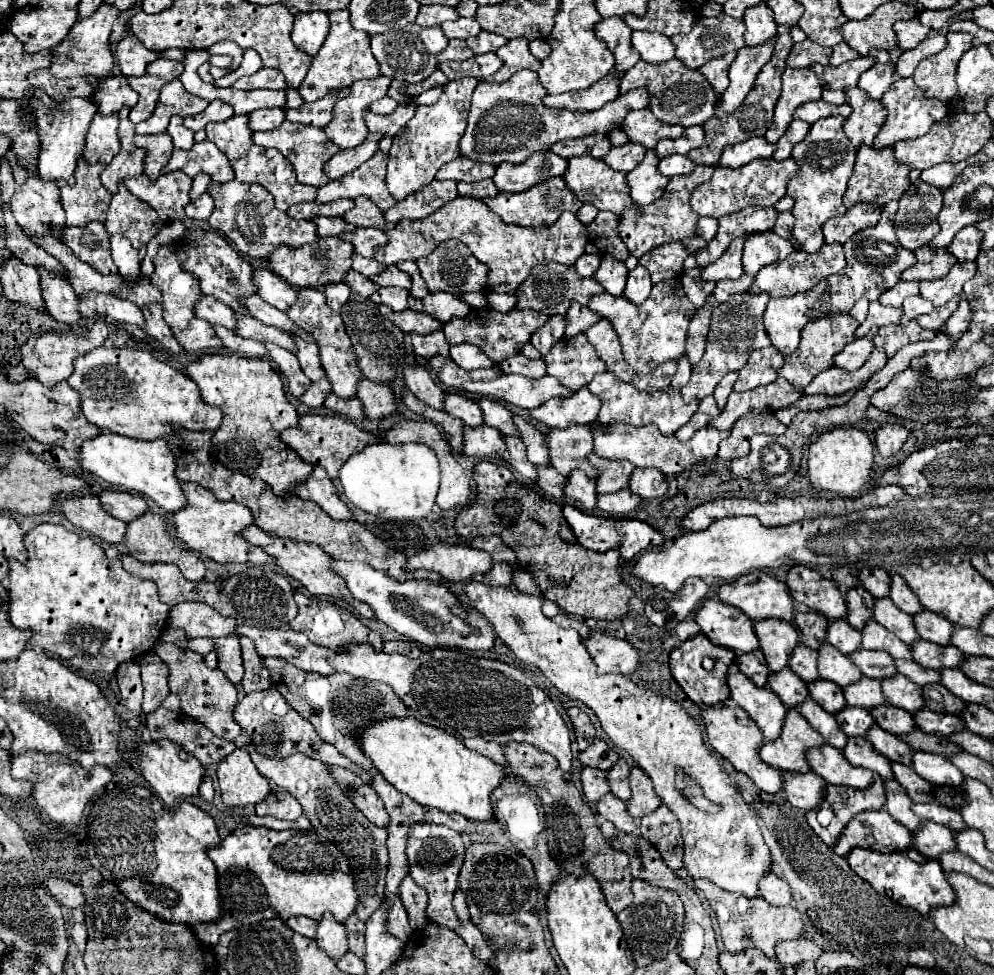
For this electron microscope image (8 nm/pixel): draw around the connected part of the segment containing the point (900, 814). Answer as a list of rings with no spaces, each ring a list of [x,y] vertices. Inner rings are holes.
[[[887,780],[887,802],[885,802],[885,808],[887,812],[897,820],[901,822],[903,826],[907,826],[911,832],[919,830],[921,828],[921,818],[917,818],[917,814],[911,810],[913,802],[911,798],[905,794],[905,788],[897,782],[897,780]]]

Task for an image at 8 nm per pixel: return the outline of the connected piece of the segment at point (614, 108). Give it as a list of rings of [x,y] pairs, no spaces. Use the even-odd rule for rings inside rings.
[[[521,70],[501,84],[479,82],[473,92],[469,126],[459,142],[459,154],[463,158],[473,158],[493,166],[499,166],[501,162],[521,164],[531,154],[551,150],[553,144],[569,138],[583,138],[589,134],[607,136],[615,128],[623,126],[623,120],[631,110],[643,110],[649,104],[645,90],[631,90],[625,96],[617,96],[613,102],[609,102],[609,106],[603,106],[593,114],[569,114],[569,110],[549,110],[547,106],[541,106],[541,98],[545,94],[547,92],[539,82],[537,72],[531,70]]]

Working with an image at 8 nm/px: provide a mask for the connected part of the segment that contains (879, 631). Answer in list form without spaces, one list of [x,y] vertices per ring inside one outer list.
[[[875,620],[865,624],[865,630],[861,630],[861,634],[863,634],[863,642],[861,642],[863,648],[867,648],[867,650],[885,650],[895,660],[907,660],[907,662],[913,660],[913,654],[911,654],[909,646],[905,646],[895,634],[889,634],[889,630],[885,630]]]

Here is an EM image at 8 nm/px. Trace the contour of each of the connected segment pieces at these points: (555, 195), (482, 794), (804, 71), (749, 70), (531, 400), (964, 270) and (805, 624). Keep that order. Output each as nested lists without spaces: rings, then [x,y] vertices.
[[[561,176],[557,178],[551,178],[543,184],[537,184],[525,192],[519,192],[519,194],[503,194],[499,192],[497,196],[493,198],[483,198],[483,202],[495,212],[499,214],[505,222],[509,224],[519,224],[519,226],[531,226],[531,228],[545,228],[545,226],[551,226],[557,222],[557,218],[563,214],[563,212],[573,212],[577,214],[579,208],[583,206],[581,202],[577,202],[577,198],[573,198],[571,190],[565,186],[565,180]]]
[[[413,716],[385,718],[363,730],[359,740],[365,756],[371,758],[383,778],[417,804],[445,814],[463,814],[475,822],[495,820],[491,794],[507,778],[505,768],[491,758],[465,748],[461,740],[445,730],[421,724]]]
[[[785,68],[783,72],[783,90],[775,104],[775,118],[765,134],[769,144],[775,144],[787,130],[789,122],[793,120],[793,112],[797,106],[819,100],[821,98],[821,84],[811,68]]]
[[[775,36],[773,40],[767,40],[765,44],[759,46],[745,46],[737,52],[731,68],[729,68],[729,88],[721,96],[719,106],[715,106],[715,116],[725,116],[733,112],[753,90],[753,84],[757,80],[757,74],[761,68],[771,60],[773,56],[773,46],[775,46]]]
[[[501,374],[493,380],[477,382],[477,394],[531,410],[553,396],[571,396],[573,392],[565,390],[565,386],[561,386],[553,376],[531,380],[519,374]]]
[[[957,262],[945,278],[931,280],[931,282],[919,282],[921,296],[929,300],[935,308],[945,306],[953,296],[963,294],[963,284],[973,278],[975,270],[977,270],[975,262]]]
[[[797,612],[793,624],[801,632],[801,642],[813,650],[817,650],[817,642],[827,640],[827,618],[817,612]]]

